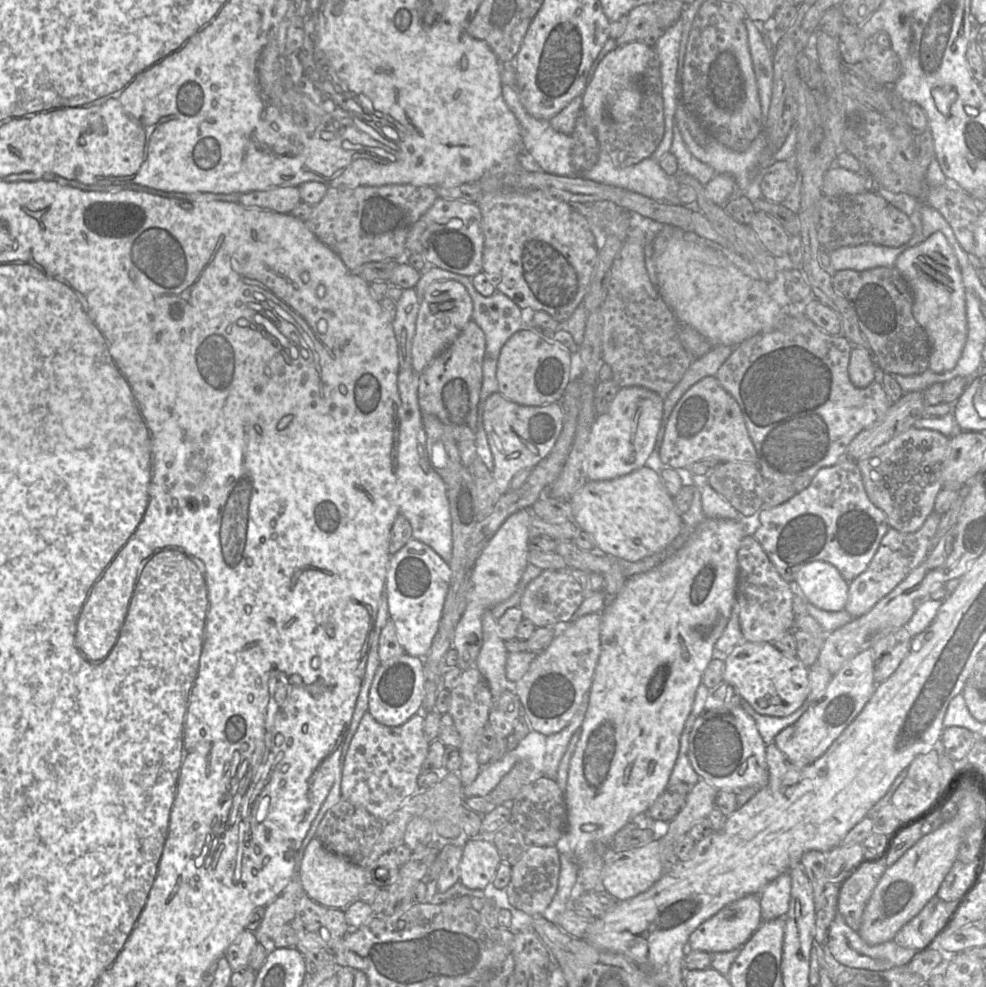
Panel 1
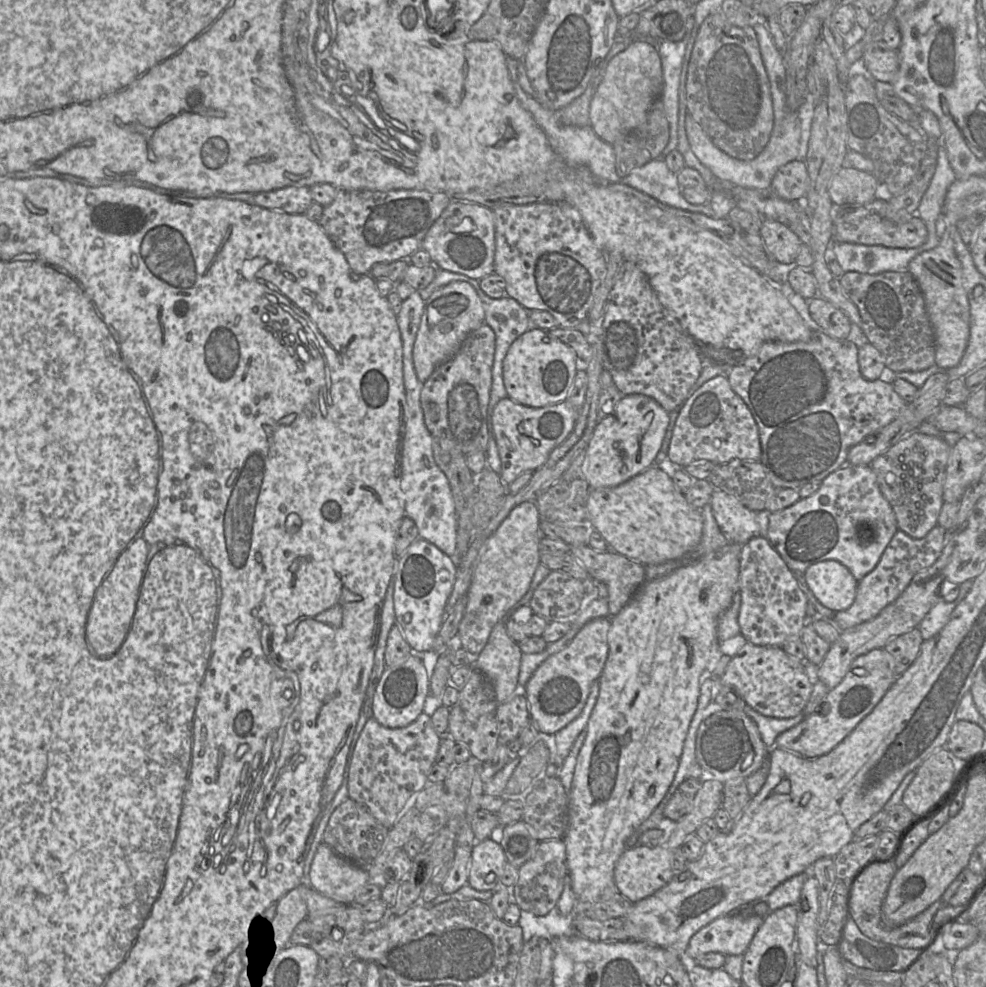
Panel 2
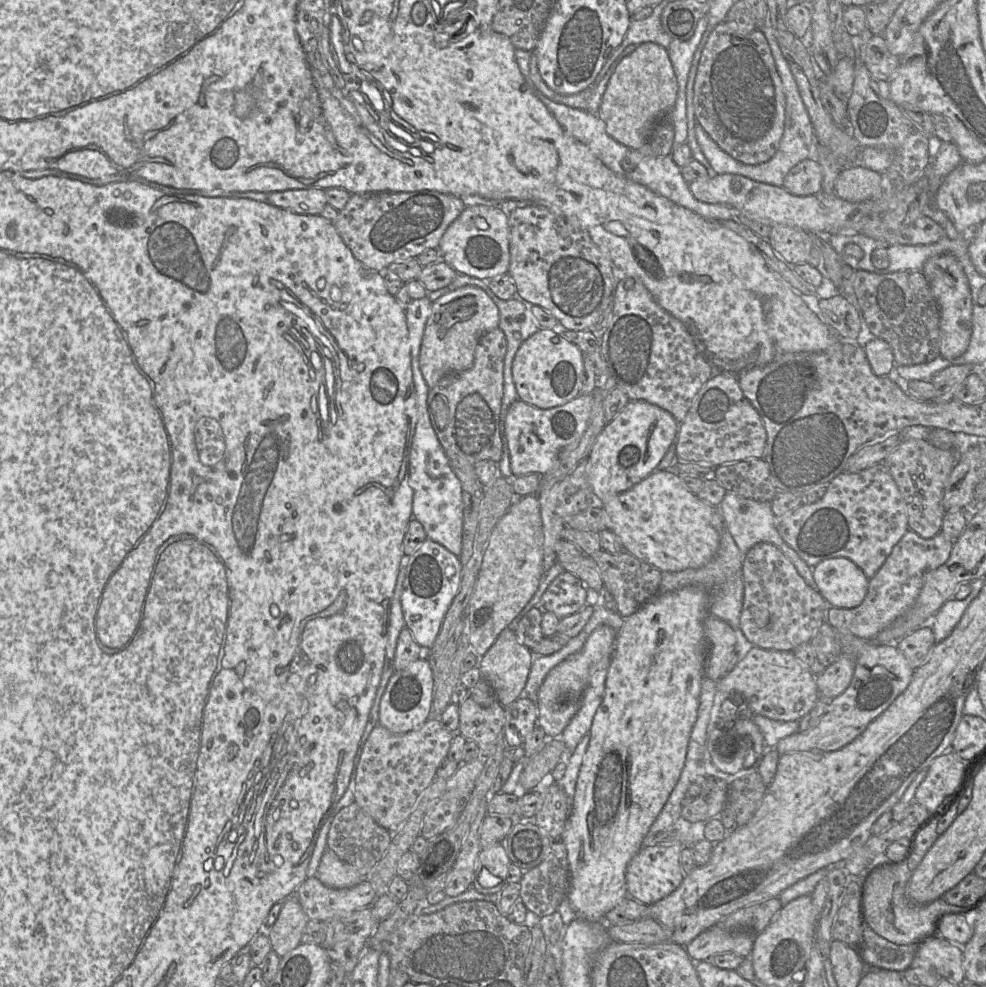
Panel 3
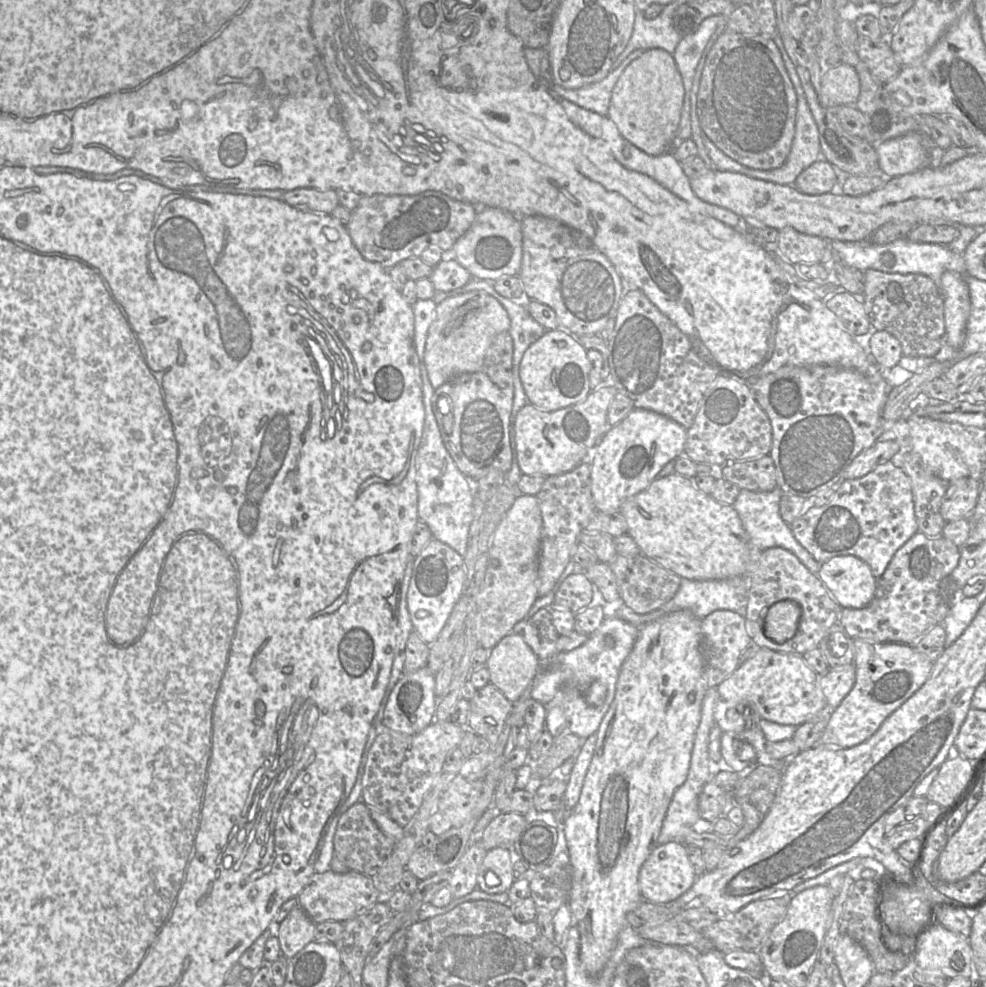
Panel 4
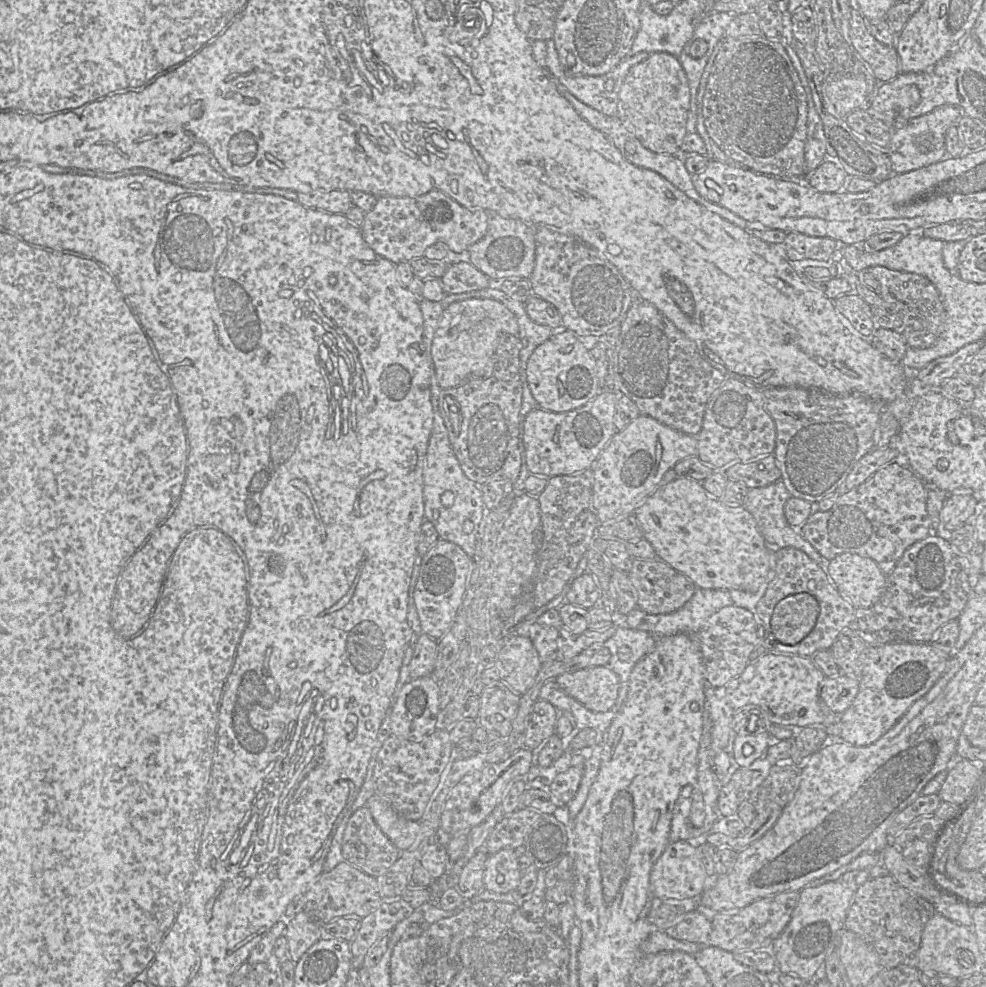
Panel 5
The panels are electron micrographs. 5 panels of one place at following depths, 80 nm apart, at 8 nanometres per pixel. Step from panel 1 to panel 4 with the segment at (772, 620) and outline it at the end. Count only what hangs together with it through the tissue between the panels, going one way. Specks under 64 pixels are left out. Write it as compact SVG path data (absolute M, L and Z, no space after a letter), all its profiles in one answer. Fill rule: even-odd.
M783 548L755 550L753 561L746 574L748 601L744 616L746 631L759 648L775 652L803 655L818 648L820 641L834 625L840 625L842 607L835 601L817 574L811 573L791 552ZM792 600L801 607L801 616L796 634L784 643L772 641L765 634L764 624L769 608L776 602Z

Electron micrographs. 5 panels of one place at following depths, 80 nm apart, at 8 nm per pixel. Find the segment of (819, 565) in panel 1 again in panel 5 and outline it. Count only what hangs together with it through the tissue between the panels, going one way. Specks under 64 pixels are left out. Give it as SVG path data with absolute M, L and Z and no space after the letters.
M843 553L829 560L827 575L839 593L856 609L869 608L882 596L887 582L872 559Z

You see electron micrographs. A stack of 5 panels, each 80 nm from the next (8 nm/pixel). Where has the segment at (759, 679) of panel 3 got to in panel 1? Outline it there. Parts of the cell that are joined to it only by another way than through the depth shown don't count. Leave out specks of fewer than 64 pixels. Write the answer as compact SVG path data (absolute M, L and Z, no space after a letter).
M746 640L727 653L722 680L731 685L757 713L786 717L797 711L807 700L810 690L808 667L796 656L782 653L771 642Z

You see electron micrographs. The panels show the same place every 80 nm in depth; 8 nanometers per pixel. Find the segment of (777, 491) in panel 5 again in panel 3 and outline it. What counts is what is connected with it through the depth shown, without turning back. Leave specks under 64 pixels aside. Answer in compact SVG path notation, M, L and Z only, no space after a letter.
M727 492L717 508L722 516L724 529L730 533L742 553L746 554L748 550L760 542L773 544L792 562L805 583L811 588L816 589L812 567L808 566L781 538L776 528L776 517L772 512L770 502L758 502L733 492Z

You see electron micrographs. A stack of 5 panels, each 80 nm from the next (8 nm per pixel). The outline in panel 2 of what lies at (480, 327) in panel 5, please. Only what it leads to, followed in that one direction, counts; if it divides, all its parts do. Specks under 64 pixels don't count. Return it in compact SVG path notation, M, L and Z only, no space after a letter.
M452 282L435 291L425 301L425 309L413 348L413 362L418 379L424 383L435 369L452 358L466 337L485 324L485 312L475 289L467 282Z

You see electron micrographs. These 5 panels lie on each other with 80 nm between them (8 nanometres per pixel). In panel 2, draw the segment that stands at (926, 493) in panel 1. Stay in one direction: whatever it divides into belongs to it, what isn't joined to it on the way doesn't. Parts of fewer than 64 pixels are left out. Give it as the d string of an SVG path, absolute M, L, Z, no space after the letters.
M913 431L869 465L877 476L881 493L894 511L898 529L912 538L923 538L938 525L949 455L950 446L943 439Z

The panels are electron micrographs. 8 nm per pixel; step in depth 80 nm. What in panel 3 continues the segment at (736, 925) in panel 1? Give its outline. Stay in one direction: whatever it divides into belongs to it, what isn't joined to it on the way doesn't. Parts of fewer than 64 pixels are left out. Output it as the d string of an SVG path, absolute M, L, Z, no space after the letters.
M716 924L697 935L685 948L693 961L706 960L714 954L724 952L749 958L754 936L750 931L728 931Z

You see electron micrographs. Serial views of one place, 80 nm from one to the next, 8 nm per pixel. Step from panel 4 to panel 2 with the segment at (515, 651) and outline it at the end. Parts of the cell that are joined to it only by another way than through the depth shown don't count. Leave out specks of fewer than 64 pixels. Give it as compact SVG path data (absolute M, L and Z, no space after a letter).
M504 621L498 622L473 667L490 681L499 704L520 691L521 656L517 643L506 632Z

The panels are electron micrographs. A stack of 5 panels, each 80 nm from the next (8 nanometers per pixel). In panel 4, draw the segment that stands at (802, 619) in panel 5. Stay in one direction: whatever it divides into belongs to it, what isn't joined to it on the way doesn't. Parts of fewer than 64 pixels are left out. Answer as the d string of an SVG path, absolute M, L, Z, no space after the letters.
M782 600L773 604L765 618L765 634L777 643L784 643L797 632L801 607L792 600Z

